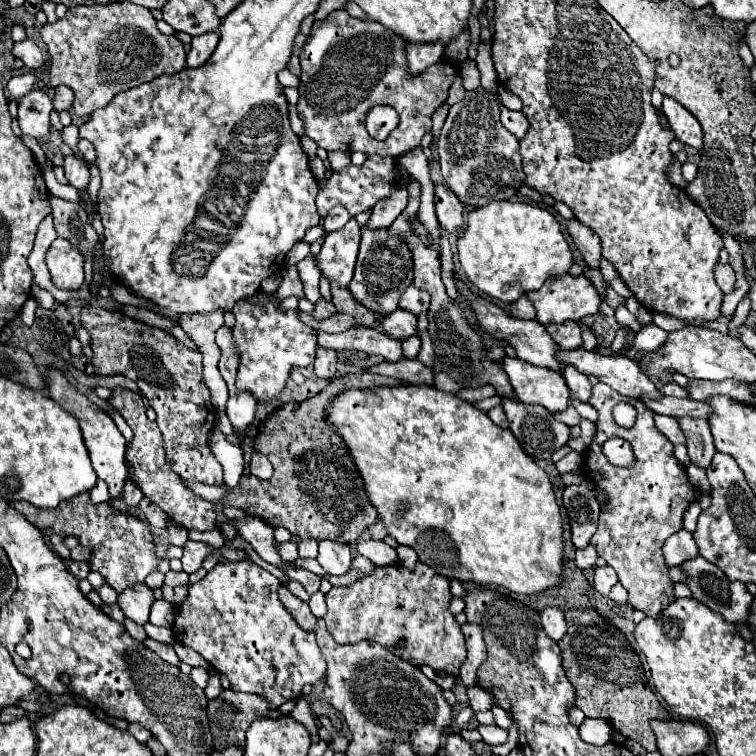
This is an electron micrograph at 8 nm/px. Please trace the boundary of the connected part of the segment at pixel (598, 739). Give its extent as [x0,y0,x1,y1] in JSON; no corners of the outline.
[580,719,610,745]

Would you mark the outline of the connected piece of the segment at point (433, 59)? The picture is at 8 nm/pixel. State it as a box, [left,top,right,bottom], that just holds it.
[406,43,444,75]

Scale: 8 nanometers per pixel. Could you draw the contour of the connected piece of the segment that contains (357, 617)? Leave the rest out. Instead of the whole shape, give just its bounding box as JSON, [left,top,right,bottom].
[324,563,466,677]

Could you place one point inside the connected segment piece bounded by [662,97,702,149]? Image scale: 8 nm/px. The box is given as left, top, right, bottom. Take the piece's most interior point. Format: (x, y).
(686, 128)

